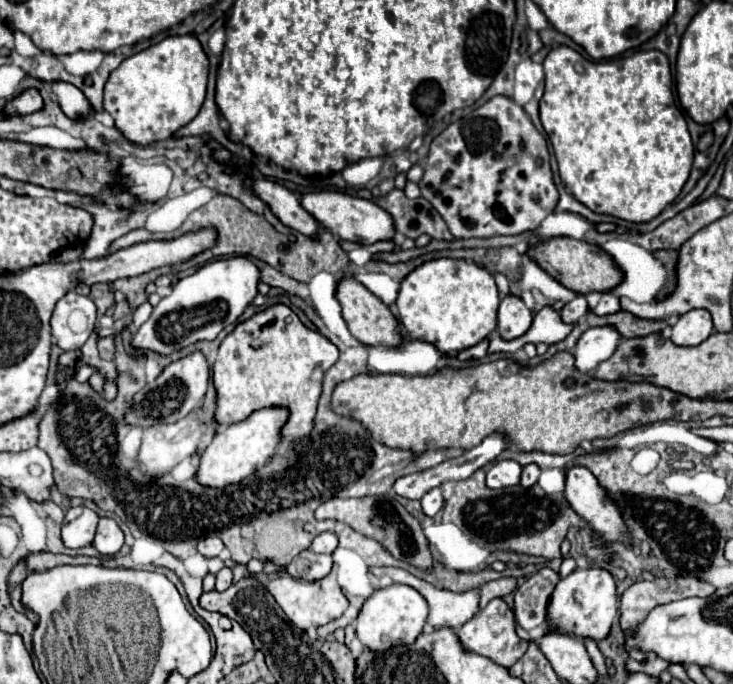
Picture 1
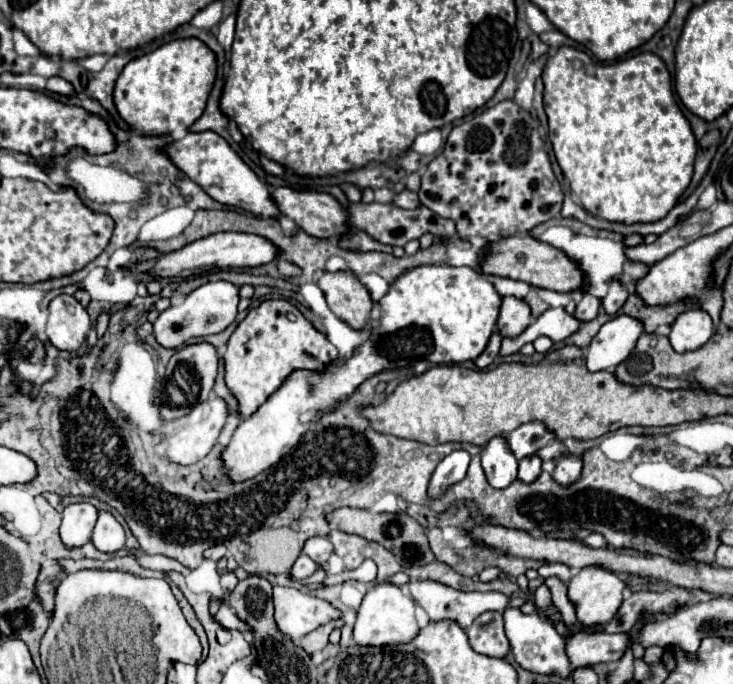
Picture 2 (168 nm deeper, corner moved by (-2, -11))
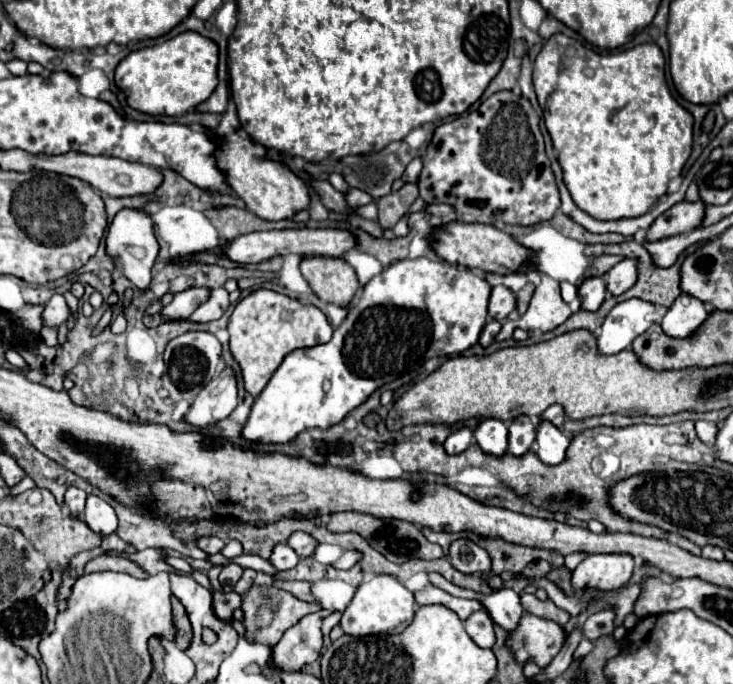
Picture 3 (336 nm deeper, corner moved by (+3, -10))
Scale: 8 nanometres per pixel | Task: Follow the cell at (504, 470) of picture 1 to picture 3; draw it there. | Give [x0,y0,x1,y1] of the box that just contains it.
[475,419,507,455]

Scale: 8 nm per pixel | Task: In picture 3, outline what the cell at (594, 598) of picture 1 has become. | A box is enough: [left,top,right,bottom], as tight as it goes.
[571,555,633,593]

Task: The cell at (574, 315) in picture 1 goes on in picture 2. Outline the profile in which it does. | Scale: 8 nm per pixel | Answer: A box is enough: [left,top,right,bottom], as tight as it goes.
[574,292,602,322]

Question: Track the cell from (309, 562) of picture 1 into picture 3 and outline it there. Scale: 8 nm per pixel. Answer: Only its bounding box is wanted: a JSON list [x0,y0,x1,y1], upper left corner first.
[269,543,299,571]

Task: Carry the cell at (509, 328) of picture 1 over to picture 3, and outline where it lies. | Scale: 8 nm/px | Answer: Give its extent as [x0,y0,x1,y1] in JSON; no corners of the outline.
[489,285,517,321]

